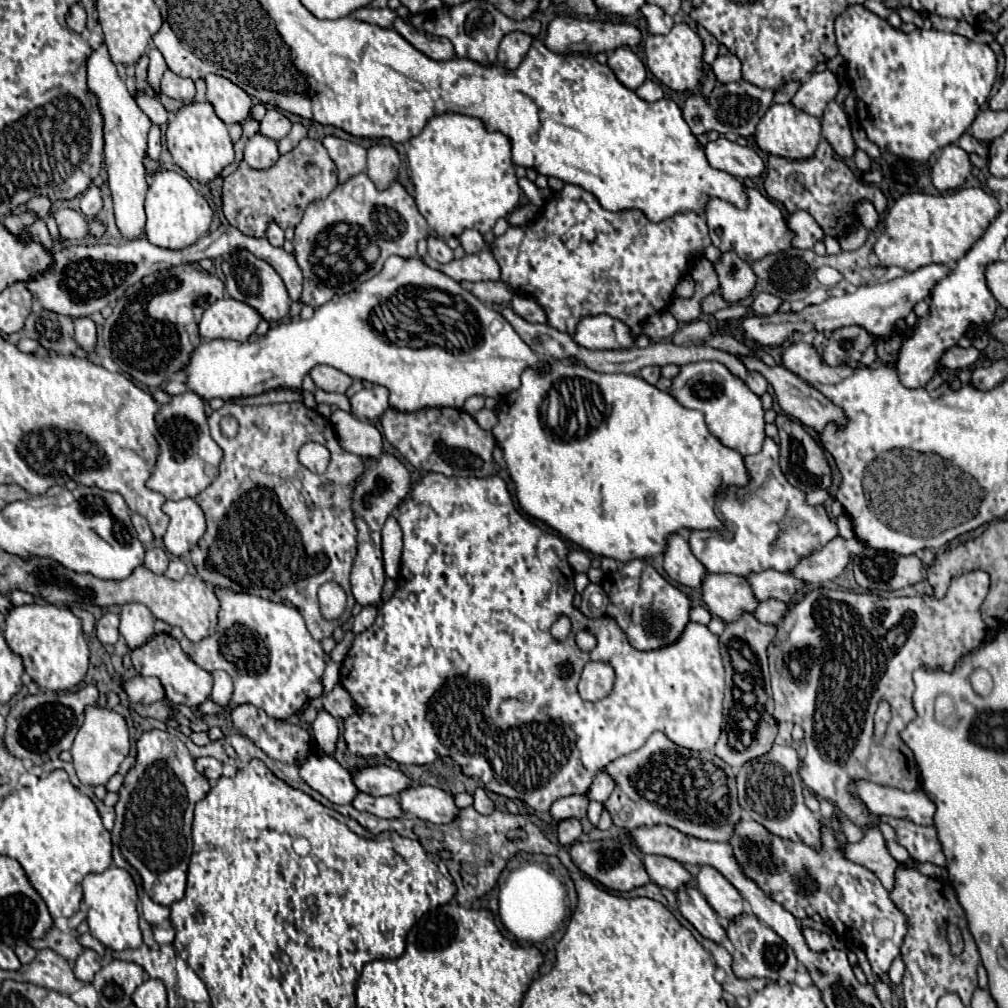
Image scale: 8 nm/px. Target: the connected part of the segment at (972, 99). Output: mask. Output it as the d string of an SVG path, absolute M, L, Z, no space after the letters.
M849 5L835 19L835 35L855 91L857 119L869 141L917 163L927 163L935 151L959 141L997 79L997 59L989 45L935 29L903 33L863 5Z

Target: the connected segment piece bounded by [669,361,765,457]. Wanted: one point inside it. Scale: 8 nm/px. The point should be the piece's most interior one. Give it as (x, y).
(733, 413)

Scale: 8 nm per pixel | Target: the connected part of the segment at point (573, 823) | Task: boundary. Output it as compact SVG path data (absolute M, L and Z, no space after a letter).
M567 819L559 823L559 843L569 847L581 837L581 823L577 819Z

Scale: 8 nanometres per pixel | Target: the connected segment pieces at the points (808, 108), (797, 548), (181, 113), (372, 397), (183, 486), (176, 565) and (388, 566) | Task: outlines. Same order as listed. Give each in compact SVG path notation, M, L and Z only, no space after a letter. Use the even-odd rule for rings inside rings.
M831 71L813 73L809 77L809 81L801 83L799 91L791 99L791 105L795 105L797 109L801 109L813 117L821 117L827 103L835 99L837 89L839 89L837 77Z
M779 471L771 473L769 479L751 497L739 501L737 497L727 497L719 505L721 521L727 529L733 529L733 537L717 535L715 531L691 531L689 545L693 555L707 567L709 573L731 573L747 577L763 569L791 571L797 563L839 535L837 523L829 517L823 505L811 507L805 501L805 493L795 489ZM781 527L781 529L779 529ZM769 537L777 537L773 549L769 549Z
M189 103L173 115L167 127L167 149L173 161L201 185L217 179L223 167L233 161L233 143L229 139L227 127L223 121L219 121L219 117L215 117L209 103Z
M375 385L373 389L361 389L359 393L355 393L355 395L349 397L351 415L357 417L357 419L361 419L361 421L377 419L389 407L387 397L389 397L389 393L381 385Z
M193 391L175 395L167 405L161 405L157 415L157 429L161 453L157 457L155 473L147 481L147 487L173 501L197 497L217 479L219 463L223 459L223 449L209 435L205 401Z
M174 558L169 561L165 576L173 580L179 580L188 572L187 566L180 558Z
M389 517L383 527L383 563L385 563L385 575L389 579L395 579L399 575L401 565L401 529L395 517Z

